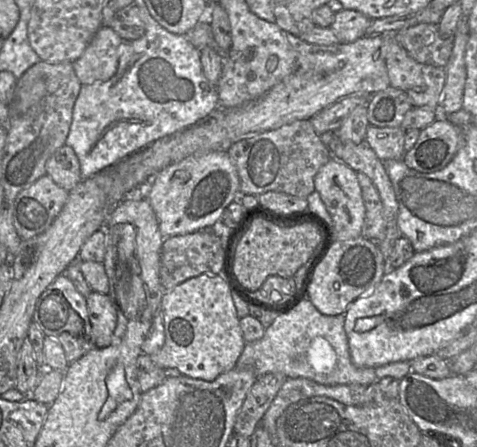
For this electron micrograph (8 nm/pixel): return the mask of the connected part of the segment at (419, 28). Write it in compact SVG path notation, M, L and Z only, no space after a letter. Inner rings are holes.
M423 23L402 29L393 37L409 57L421 64L445 68L452 54L453 38L441 38L434 24Z

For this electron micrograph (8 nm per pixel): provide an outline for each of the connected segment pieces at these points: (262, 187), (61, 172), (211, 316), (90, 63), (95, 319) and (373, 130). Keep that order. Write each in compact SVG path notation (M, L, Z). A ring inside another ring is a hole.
M298 120L241 139L230 146L228 154L238 172L240 195L276 191L304 199L315 191L314 178L332 157L310 120Z
M66 144L48 158L45 168L46 174L68 192L82 181L79 159L74 150Z
M201 274L165 291L160 311L164 323L165 343L158 352L150 355L155 365L162 369L175 368L184 376L204 381L213 381L220 374L235 368L246 342L232 293L220 274Z
M101 25L82 55L73 62L83 85L112 78L118 68L123 39L111 27Z
M92 291L86 297L86 304L91 325L92 344L96 348L108 347L117 325L117 311L110 297Z
M369 125L364 141L383 162L400 160L405 154L404 141L406 131L401 127L375 127Z

